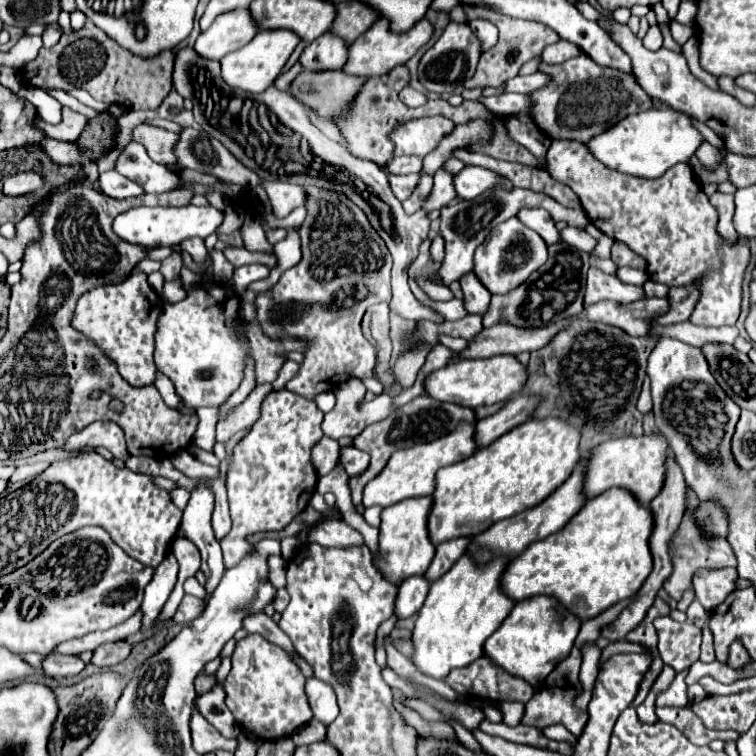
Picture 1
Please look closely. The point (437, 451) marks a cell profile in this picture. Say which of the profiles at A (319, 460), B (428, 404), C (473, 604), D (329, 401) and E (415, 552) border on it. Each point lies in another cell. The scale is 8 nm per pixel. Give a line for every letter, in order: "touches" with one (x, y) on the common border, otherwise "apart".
A: apart
B: touches (408, 447)
C: apart
D: apart
E: touches (406, 498)

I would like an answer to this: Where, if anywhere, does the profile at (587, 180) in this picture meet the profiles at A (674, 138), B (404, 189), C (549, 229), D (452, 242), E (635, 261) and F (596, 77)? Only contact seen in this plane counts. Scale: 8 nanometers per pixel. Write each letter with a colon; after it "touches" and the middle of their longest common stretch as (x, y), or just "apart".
A: touches (628, 173)
B: apart
C: apart
D: touches (585, 213)
E: touches (634, 252)
F: touches (569, 139)

